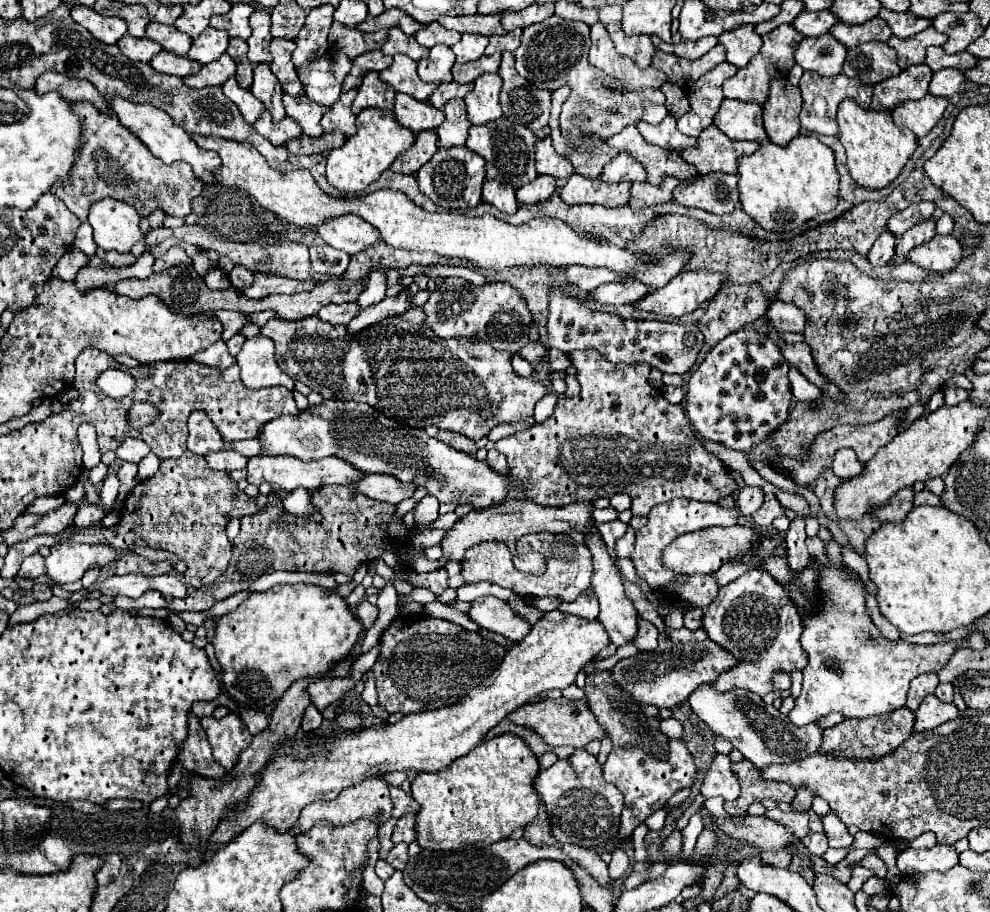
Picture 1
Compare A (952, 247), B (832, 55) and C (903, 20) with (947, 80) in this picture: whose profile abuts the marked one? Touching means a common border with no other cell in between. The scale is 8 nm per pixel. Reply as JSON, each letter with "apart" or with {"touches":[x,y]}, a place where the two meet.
{"A":"apart","B":"apart","C":"apart"}

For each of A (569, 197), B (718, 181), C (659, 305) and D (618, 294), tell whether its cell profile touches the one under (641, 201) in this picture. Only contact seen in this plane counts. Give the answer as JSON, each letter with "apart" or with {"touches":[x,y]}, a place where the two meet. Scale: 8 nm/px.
{"A":{"touches":[629,193]},"B":{"touches":[674,189]},"C":"apart","D":"apart"}

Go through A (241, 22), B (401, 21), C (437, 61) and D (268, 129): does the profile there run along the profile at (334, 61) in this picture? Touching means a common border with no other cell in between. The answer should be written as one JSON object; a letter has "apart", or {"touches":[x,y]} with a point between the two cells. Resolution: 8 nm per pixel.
{"A":"apart","B":"apart","C":"apart","D":"apart"}

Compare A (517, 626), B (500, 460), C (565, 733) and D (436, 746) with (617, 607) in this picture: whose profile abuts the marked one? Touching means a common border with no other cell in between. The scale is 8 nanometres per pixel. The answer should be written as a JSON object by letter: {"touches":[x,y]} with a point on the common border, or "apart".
{"A":"apart","B":"apart","C":"apart","D":{"touches":[605,628]}}

